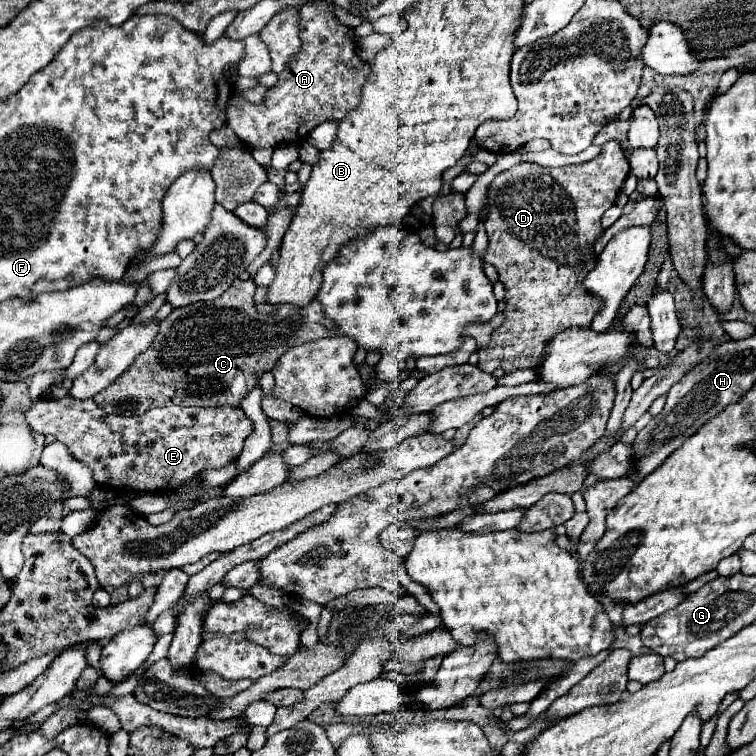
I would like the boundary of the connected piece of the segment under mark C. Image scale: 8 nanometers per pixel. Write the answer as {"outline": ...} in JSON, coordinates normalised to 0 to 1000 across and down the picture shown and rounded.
{"outline":[[[312,370],[307,378],[283,399],[259,399],[243,407],[235,407],[222,415],[222,421],[214,423],[212,439],[204,447],[201,458],[175,479],[175,484],[148,505],[148,511],[138,513],[132,521],[124,524],[130,537],[153,550],[185,550],[196,540],[214,540],[228,534],[241,537],[315,537],[317,529],[341,508],[344,495],[352,489],[360,489],[368,474],[397,455],[431,447],[431,444],[447,444],[444,429],[437,426],[437,421],[429,415],[421,397],[413,397],[405,405],[386,405],[386,402],[368,402],[365,415],[344,415],[336,407],[333,392],[336,392],[336,373],[333,370]]]}

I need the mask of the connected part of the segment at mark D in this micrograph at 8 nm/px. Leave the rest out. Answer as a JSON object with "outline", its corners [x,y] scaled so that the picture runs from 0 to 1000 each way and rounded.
{"outline":[[[802,188],[796,193],[796,201],[786,212],[780,212],[775,217],[743,220],[743,222],[720,222],[720,220],[706,217],[706,214],[690,214],[690,217],[669,225],[669,228],[661,228],[653,235],[653,241],[648,243],[648,254],[646,254],[648,280],[643,286],[643,310],[646,310],[648,323],[646,323],[640,344],[646,349],[656,352],[656,357],[661,362],[661,370],[669,378],[669,405],[672,405],[672,410],[669,410],[667,429],[651,439],[648,455],[643,460],[632,460],[632,474],[635,474],[632,484],[635,484],[635,489],[640,489],[640,492],[646,492],[646,495],[653,497],[656,489],[664,489],[667,495],[675,495],[675,492],[688,489],[688,487],[704,487],[709,481],[709,474],[714,474],[714,463],[720,463],[720,447],[728,447],[730,442],[735,442],[735,439],[741,439],[746,434],[754,434],[754,431],[775,431],[775,434],[780,431],[783,421],[788,418],[788,399],[783,399],[783,394],[778,394],[778,389],[772,389],[772,378],[767,378],[767,373],[772,370],[772,362],[778,362],[778,357],[783,357],[783,349],[786,349],[786,341],[780,339],[780,333],[783,333],[783,320],[796,310],[794,288],[796,288],[796,283],[804,275],[812,272],[815,259],[817,259],[817,254],[820,254],[828,233],[831,233],[831,212],[828,212],[820,190],[817,188]]]}

